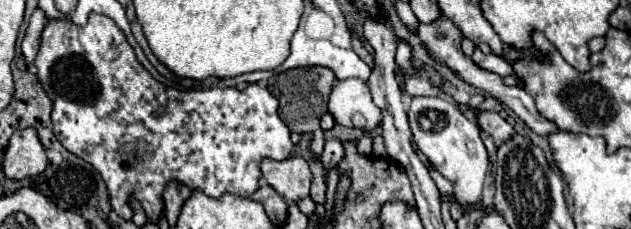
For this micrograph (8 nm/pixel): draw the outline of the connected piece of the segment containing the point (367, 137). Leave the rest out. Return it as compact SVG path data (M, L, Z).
M365 132L363 136L355 138L355 150L361 154L361 156L369 156L373 152L373 136L369 132Z

